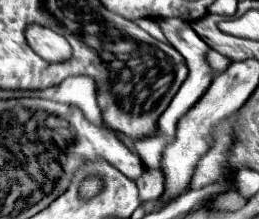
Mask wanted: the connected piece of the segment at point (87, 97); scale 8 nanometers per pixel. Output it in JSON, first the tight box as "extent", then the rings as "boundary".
{"extent":[37,76,101,124],"boundary":[[[71,76],[63,80],[59,86],[51,86],[47,90],[37,90],[39,98],[71,104],[83,110],[89,122],[101,124],[101,110],[97,106],[97,86],[89,76]]]}

